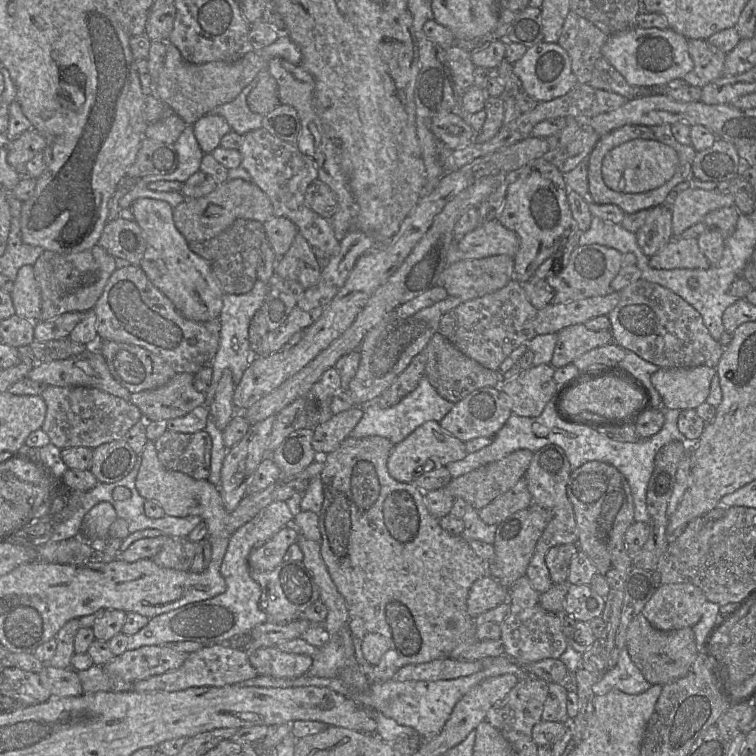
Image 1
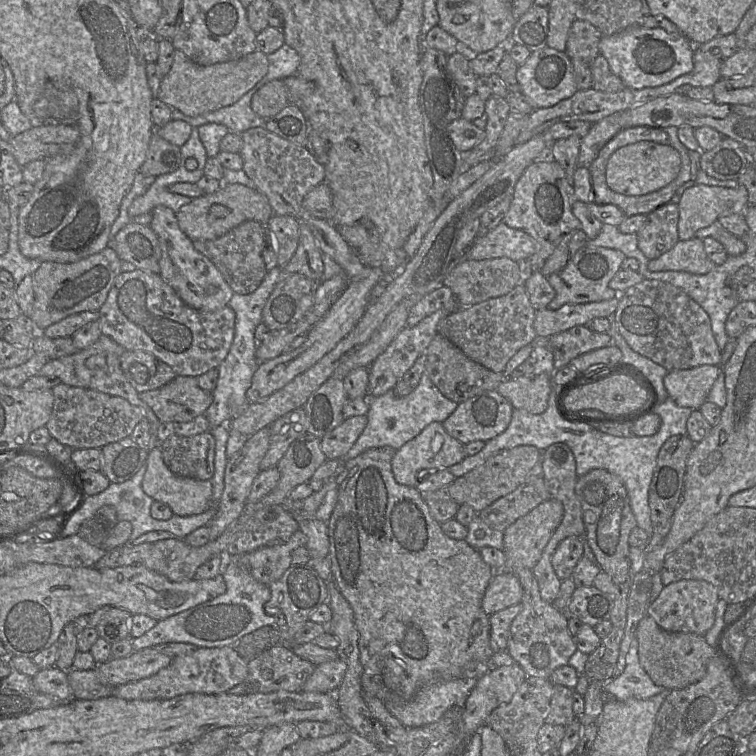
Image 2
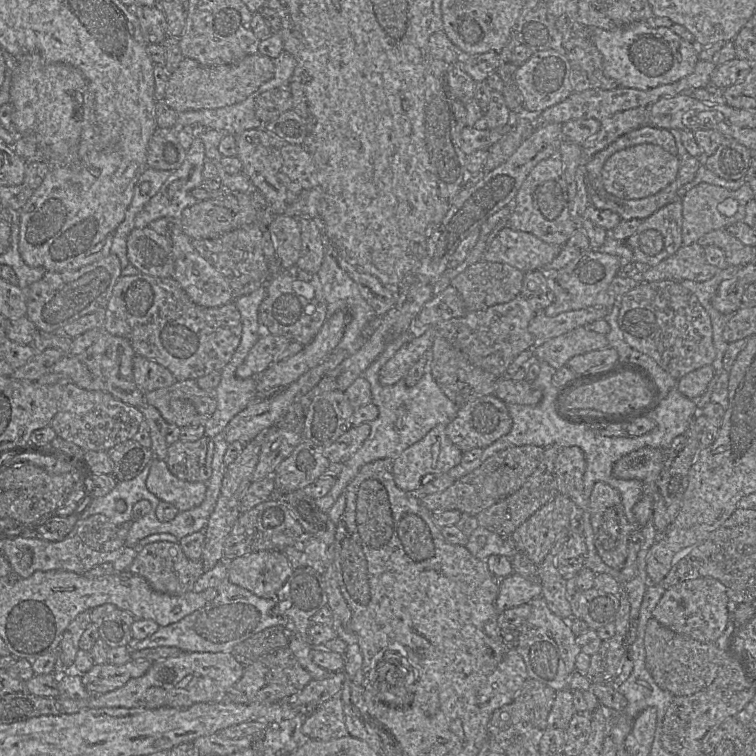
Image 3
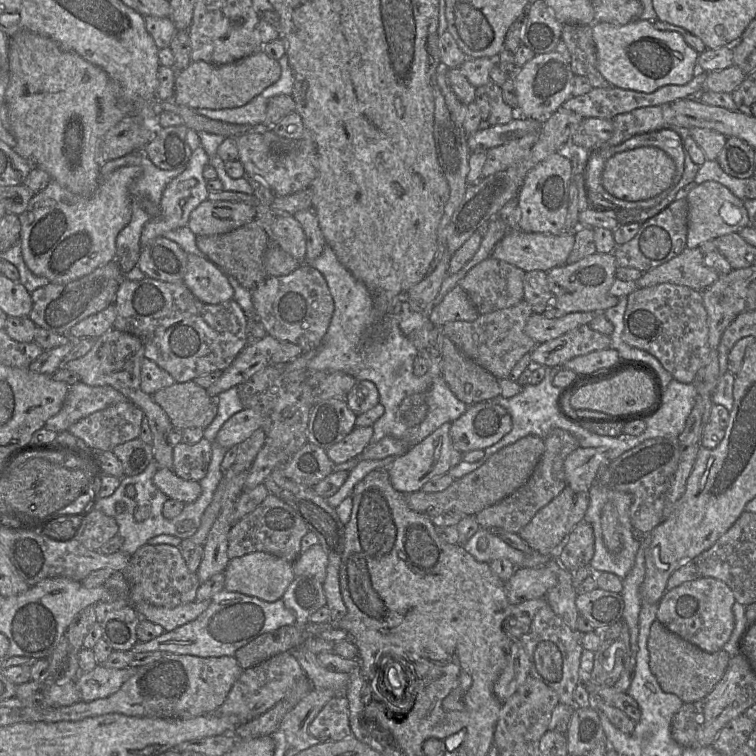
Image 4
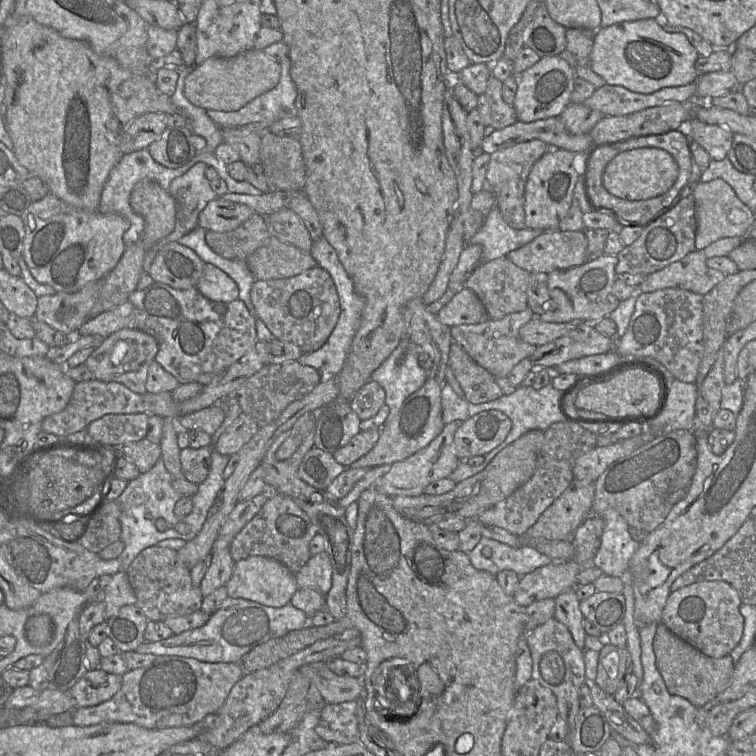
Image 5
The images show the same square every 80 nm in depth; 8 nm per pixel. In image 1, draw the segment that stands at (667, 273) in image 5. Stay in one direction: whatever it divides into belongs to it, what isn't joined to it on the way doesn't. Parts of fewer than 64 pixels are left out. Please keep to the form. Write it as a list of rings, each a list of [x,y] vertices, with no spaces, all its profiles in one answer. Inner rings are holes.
[[[676,238],[649,258],[654,269],[708,269],[711,263],[701,252],[696,238]]]

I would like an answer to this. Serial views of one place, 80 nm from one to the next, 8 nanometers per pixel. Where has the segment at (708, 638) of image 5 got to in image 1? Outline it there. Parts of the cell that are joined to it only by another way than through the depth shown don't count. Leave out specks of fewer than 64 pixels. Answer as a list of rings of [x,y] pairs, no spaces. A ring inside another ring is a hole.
[[[691,583],[662,584],[641,614],[661,631],[692,628],[700,621],[706,601],[703,591]]]

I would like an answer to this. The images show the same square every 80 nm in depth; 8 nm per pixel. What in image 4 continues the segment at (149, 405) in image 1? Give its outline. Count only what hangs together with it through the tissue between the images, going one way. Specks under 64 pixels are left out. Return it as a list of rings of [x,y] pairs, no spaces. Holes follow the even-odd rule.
[[[193,380],[175,382],[152,394],[168,415],[172,426],[180,429],[208,427],[217,414],[216,399]]]

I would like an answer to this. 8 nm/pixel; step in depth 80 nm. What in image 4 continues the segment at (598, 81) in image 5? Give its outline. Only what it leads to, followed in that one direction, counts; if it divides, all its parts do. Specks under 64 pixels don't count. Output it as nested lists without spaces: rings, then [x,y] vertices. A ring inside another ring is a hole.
[[[563,24],[562,40],[571,55],[574,75],[589,79],[593,88],[608,88],[609,83],[597,69],[597,49],[590,25]]]

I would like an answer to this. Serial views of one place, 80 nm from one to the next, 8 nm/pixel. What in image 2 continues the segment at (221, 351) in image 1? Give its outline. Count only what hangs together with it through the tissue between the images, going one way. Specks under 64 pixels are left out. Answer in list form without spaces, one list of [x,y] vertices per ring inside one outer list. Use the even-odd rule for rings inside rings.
[[[280,267],[267,271],[259,287],[252,293],[239,295],[234,293],[228,302],[235,314],[235,335],[232,346],[227,357],[218,366],[218,380],[215,389],[211,392],[213,402],[205,412],[209,422],[209,429],[222,424],[229,424],[230,421],[248,407],[246,397],[247,390],[252,384],[253,375],[258,367],[258,360],[255,356],[257,342],[255,330],[263,322],[262,310],[276,284],[285,276]]]

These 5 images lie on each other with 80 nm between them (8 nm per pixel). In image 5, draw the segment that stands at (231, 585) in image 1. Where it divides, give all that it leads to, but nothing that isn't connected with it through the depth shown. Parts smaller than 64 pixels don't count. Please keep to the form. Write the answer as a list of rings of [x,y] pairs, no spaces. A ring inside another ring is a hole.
[[[228,596],[203,626],[181,634],[173,634],[162,641],[144,642],[135,651],[155,656],[195,658],[210,663],[240,663],[243,656],[257,645],[271,638],[283,636],[292,630],[306,627],[309,618],[304,611],[291,603],[282,607],[272,607],[252,600]]]

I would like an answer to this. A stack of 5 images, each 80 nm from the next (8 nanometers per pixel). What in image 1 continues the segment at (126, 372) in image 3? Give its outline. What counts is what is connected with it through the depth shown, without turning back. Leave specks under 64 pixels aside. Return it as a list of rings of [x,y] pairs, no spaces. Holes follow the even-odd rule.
[[[96,345],[67,359],[38,362],[27,378],[49,386],[97,388],[129,401],[131,392],[112,376]]]

